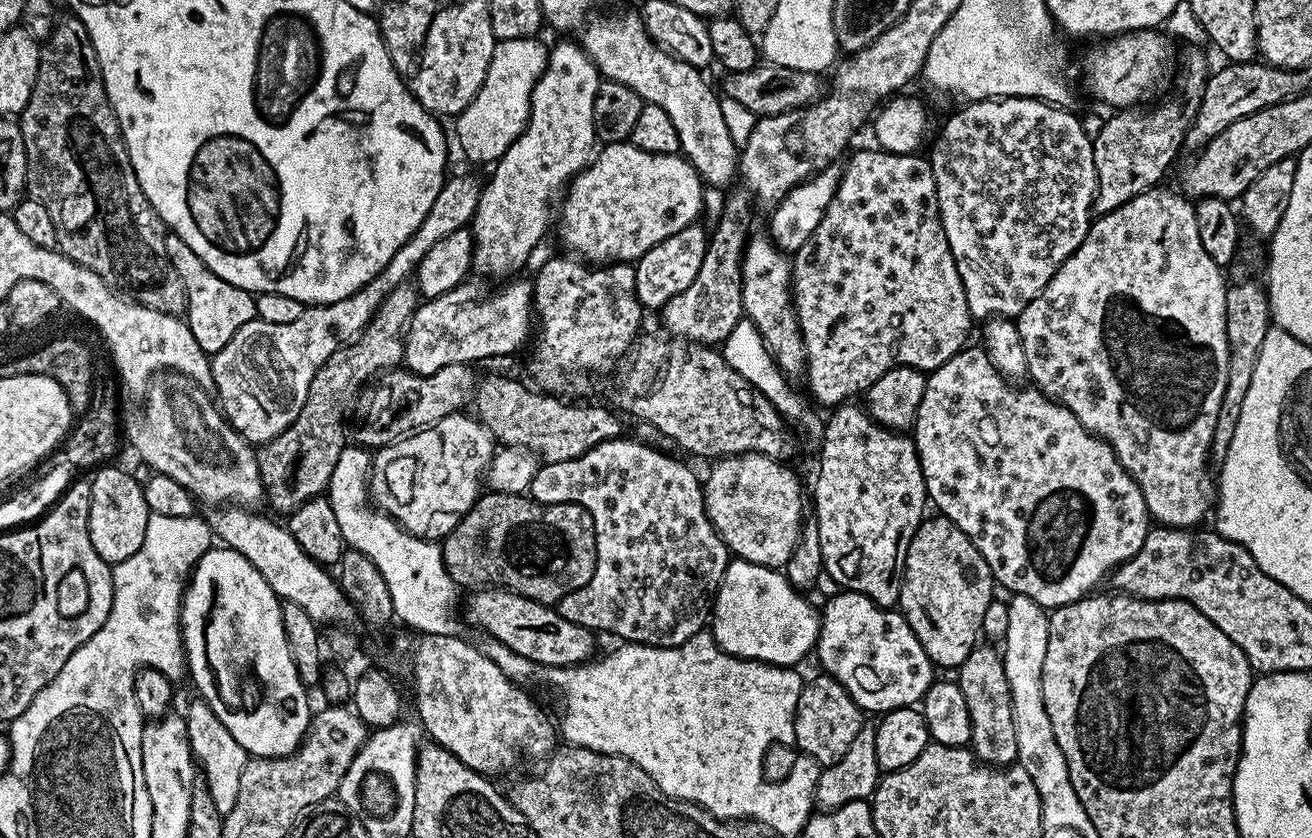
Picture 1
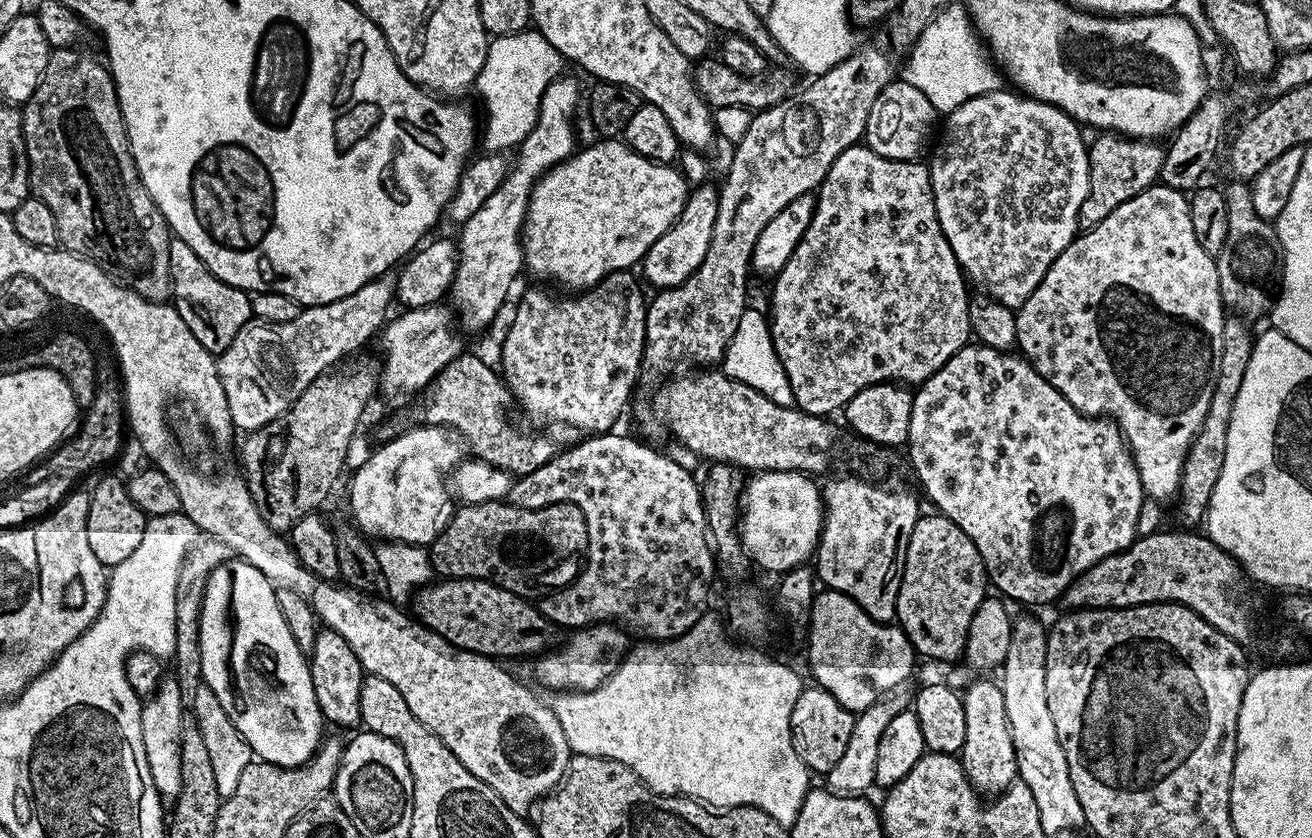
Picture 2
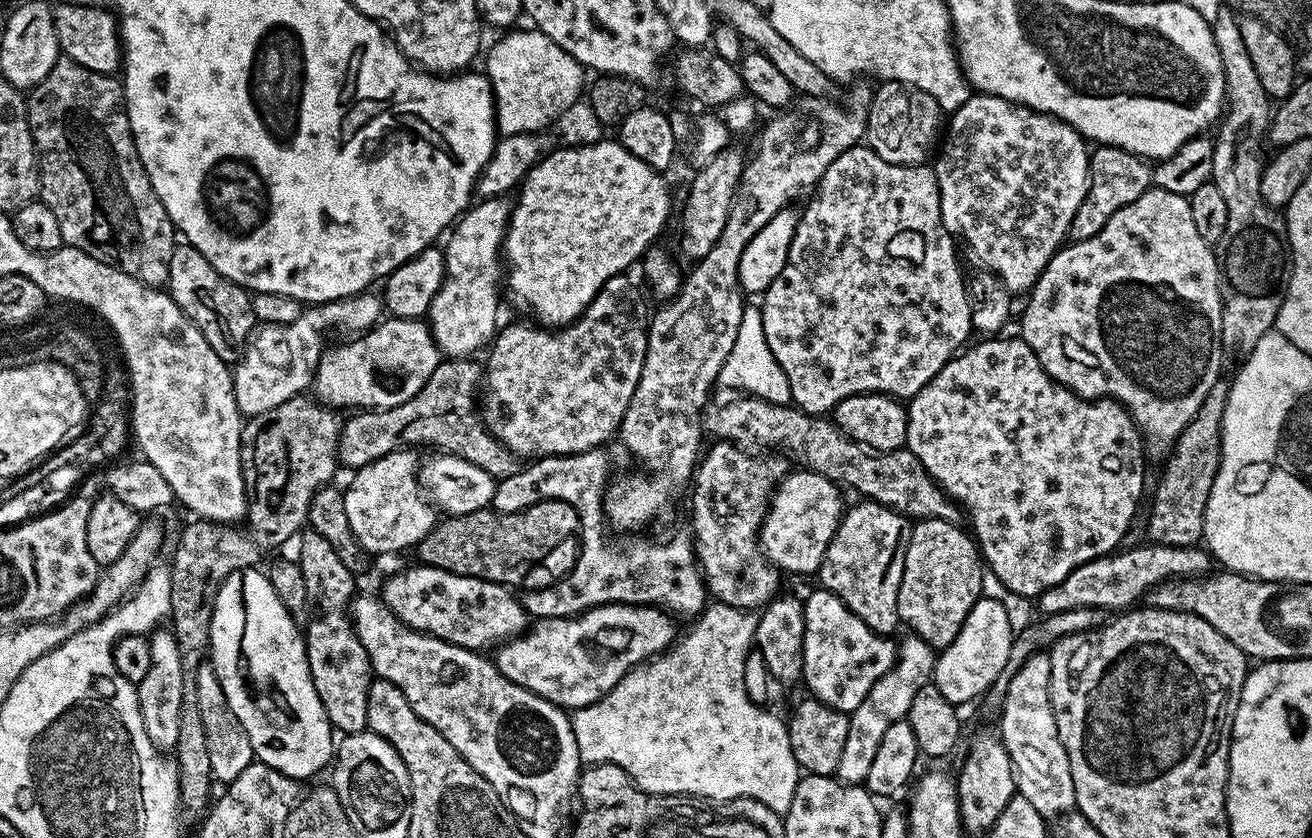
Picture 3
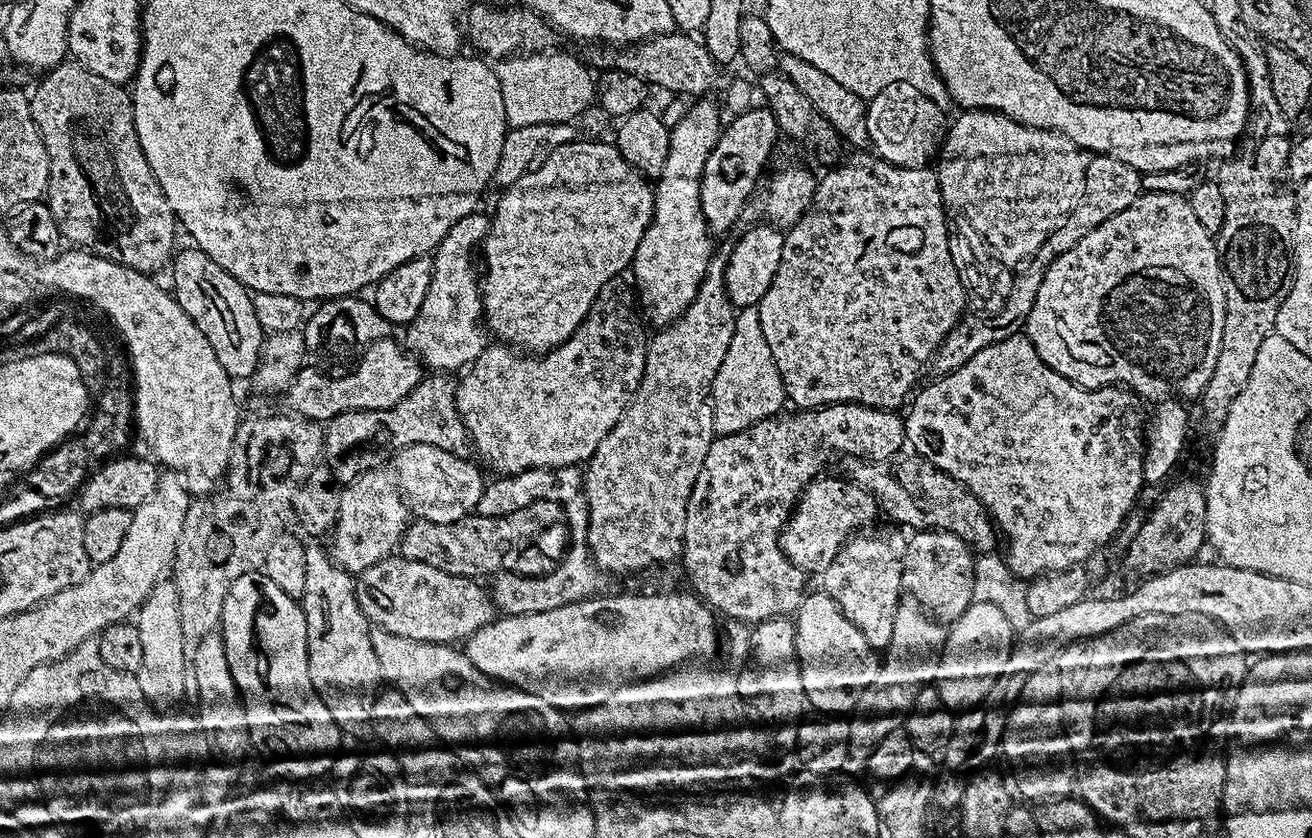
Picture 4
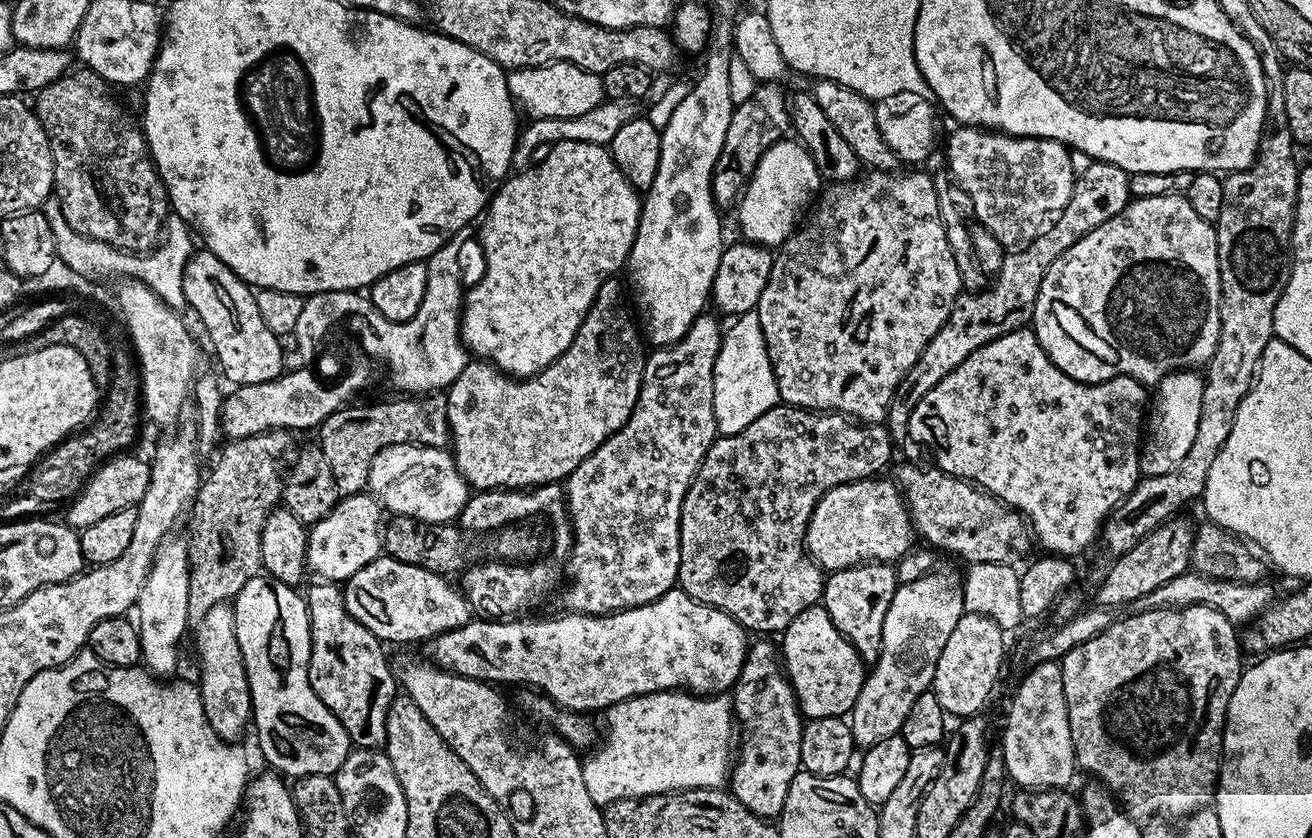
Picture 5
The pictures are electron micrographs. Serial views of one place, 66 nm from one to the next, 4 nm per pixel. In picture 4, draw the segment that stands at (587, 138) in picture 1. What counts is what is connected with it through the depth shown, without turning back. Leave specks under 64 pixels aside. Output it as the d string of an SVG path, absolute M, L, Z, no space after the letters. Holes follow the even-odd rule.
M477 210L469 214L466 218L462 218L458 222L454 222L454 226L450 226L450 230L446 234L446 238L442 238L440 245L436 247L435 253L432 256L432 281L430 282L430 294L426 294L426 302L422 302L422 310L418 310L418 314L412 319L412 323L407 325L406 332L408 332L408 341L406 341L407 347L411 349L413 353L422 361L425 369L431 370L436 374L452 374L455 373L455 368L459 370L467 369L471 364L476 361L478 354L482 354L486 347L486 328L482 323L482 317L484 315L484 298L482 295L482 284L478 279L478 272L476 276L476 268L472 265L472 251L481 247L482 241L488 237L488 227L490 220L487 215L483 216L483 211Z

